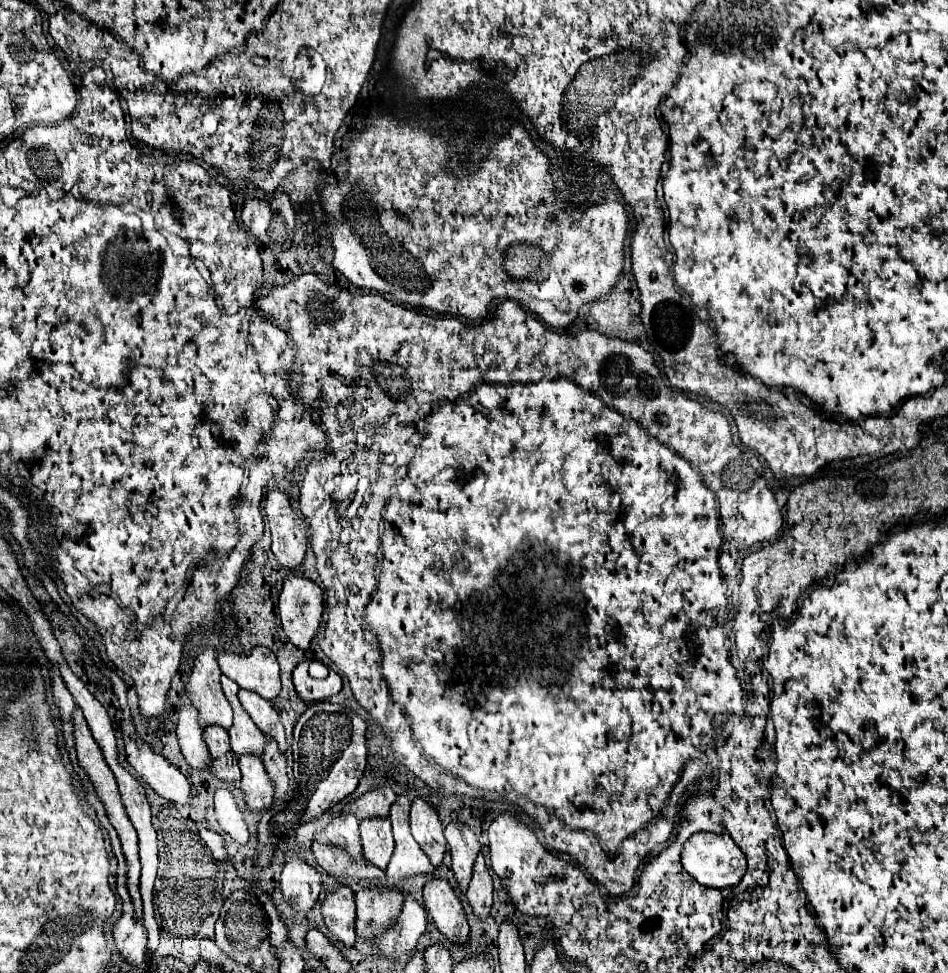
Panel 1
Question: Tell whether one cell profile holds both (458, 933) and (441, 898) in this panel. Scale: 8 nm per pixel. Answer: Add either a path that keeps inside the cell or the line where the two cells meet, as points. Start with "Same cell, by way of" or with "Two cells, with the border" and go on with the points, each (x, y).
Same cell, by way of (454, 930)

